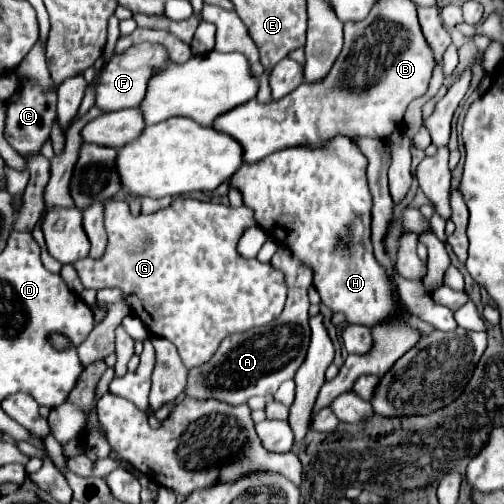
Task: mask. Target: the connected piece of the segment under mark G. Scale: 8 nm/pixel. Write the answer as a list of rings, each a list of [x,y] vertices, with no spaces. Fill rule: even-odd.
[[[112,198],[104,202],[104,218],[108,232],[104,258],[84,258],[74,264],[84,288],[122,288],[132,314],[144,322],[150,334],[170,340],[178,348],[186,368],[204,364],[228,334],[268,324],[280,316],[288,292],[284,272],[272,264],[262,264],[256,258],[244,258],[236,248],[244,230],[256,224],[250,208],[232,208],[220,202],[202,202],[194,198],[174,198],[164,210],[148,216],[132,216],[126,202]]]

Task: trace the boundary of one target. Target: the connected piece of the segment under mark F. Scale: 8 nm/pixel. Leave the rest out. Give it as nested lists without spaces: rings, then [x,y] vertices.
[[[148,42],[136,44],[122,54],[114,54],[108,60],[108,64],[100,70],[96,82],[92,84],[92,88],[96,90],[96,106],[102,112],[112,112],[112,110],[128,108],[124,104],[140,104],[140,98],[144,98],[144,90],[146,90],[152,70],[158,66],[164,66],[164,62],[168,62],[164,48],[156,44],[148,44]]]

